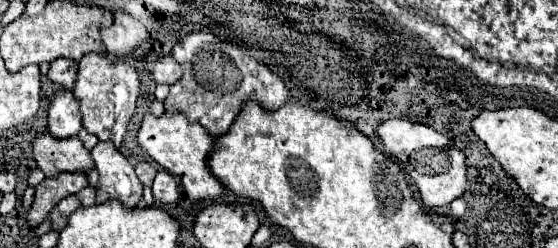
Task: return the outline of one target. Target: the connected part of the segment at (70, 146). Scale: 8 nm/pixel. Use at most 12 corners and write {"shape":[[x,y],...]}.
{"shape":[[78,138],[34,140],[34,158],[46,176],[94,168]]}

